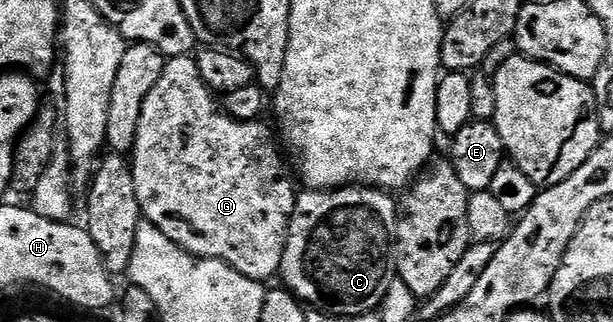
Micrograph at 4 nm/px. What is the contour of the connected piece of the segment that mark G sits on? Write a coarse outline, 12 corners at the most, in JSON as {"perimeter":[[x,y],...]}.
{"perimeter":[[171,56],[130,152],[184,251],[280,274],[298,194],[264,121]]}

